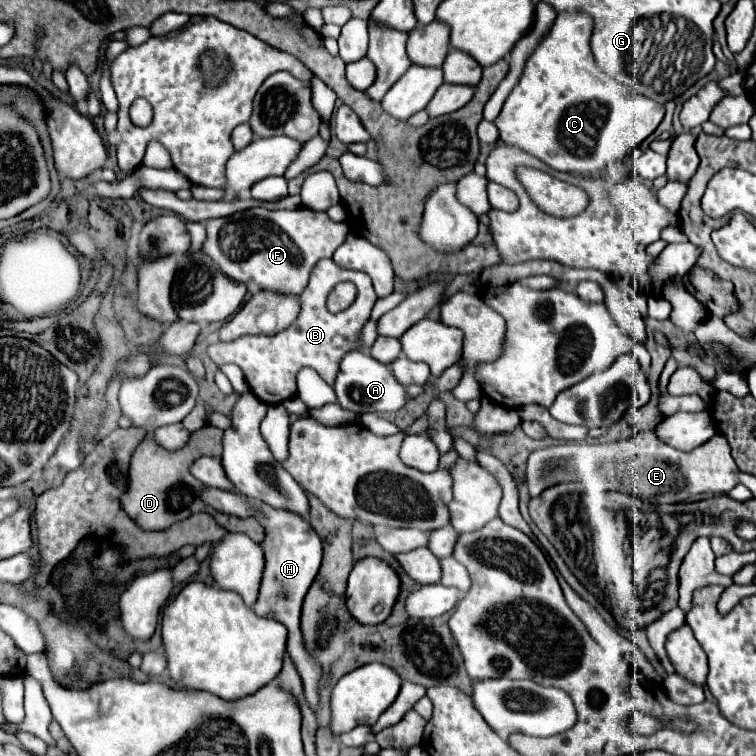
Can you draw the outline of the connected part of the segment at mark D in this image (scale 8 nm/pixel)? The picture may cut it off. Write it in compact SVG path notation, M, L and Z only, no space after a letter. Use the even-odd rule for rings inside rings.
M210 424L202 426L200 430L194 432L194 436L188 440L186 446L182 446L174 452L162 448L154 438L152 440L146 438L132 454L128 492L120 500L126 514L130 518L134 518L136 524L144 530L166 530L174 522L184 520L196 512L208 512L216 518L216 522L220 526L228 528L228 532L242 532L242 534L248 534L254 542L262 542L264 528L256 518L236 518L236 516L216 512L214 508L208 508L208 504L204 504L200 500L200 492L202 492L204 484L190 474L190 466L200 456L220 456L222 454L222 434L224 432L216 426L210 426Z

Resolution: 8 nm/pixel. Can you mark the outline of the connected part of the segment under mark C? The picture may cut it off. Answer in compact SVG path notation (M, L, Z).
M560 12L560 14L556 16L556 22L552 24L552 28L548 30L548 34L538 42L538 46L534 48L534 52L528 56L528 60L526 60L526 64L524 64L524 72L522 72L518 84L514 86L514 90L510 92L510 96L506 98L506 104L504 104L502 112L500 112L500 116L496 118L496 126L498 126L498 130L500 130L500 138L502 138L506 144L518 146L518 148L526 150L528 154L532 154L532 156L544 160L544 162L546 162L548 166L552 166L554 170L570 172L570 174L598 174L598 172L602 172L608 164L614 164L614 162L618 162L618 160L624 160L624 158L630 154L630 150L634 150L646 136L650 136L650 134L656 130L656 126L662 122L664 112L666 112L664 104L658 104L658 102L654 102L654 100L650 100L650 98L646 98L646 96L642 96L642 94L636 94L632 88L628 88L628 86L624 86L624 84L620 84L620 82L616 82L616 80L610 78L610 76L606 76L606 74L596 66L596 62L594 62L594 56L592 56L592 52L590 52L590 36L592 36L592 16L588 16L588 14L584 14L584 12Z

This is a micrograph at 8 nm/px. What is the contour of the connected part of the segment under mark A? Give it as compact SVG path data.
M354 350L344 356L340 362L340 372L334 384L338 404L342 408L354 410L356 414L366 414L366 412L396 412L400 410L408 396L406 396L406 386L398 384L398 380L392 376L392 370L388 364L380 364L376 358L372 358L366 352Z

